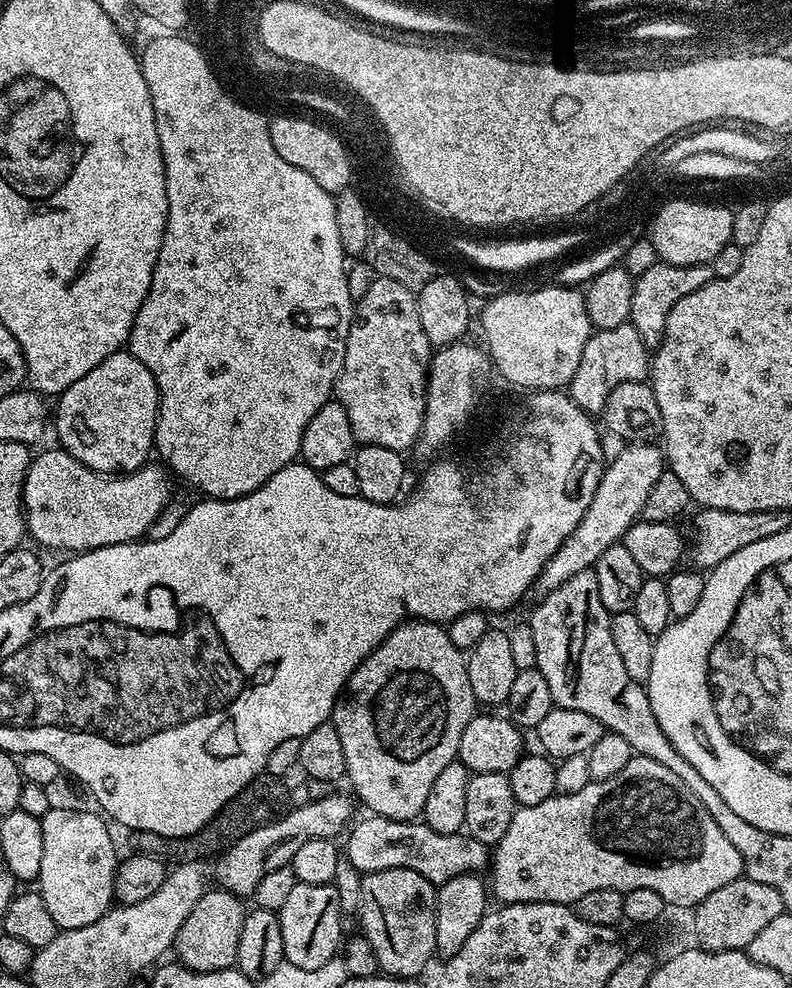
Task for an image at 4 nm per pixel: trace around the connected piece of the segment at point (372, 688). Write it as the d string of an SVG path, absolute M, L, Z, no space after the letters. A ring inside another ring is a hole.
M405 620L378 645L371 654L356 667L354 674L344 687L343 695L336 702L336 708L332 711L330 722L338 730L338 738L342 741L342 751L346 754L346 780L352 783L351 791L355 799L360 800L368 807L369 813L384 816L388 820L415 821L421 815L426 806L426 797L430 794L430 786L438 779L438 774L450 766L452 760L457 759L459 743L466 724L473 716L477 715L478 705L474 698L474 690L470 690L470 678L468 677L468 662L465 653L456 648L448 637L447 627L432 624L429 620Z

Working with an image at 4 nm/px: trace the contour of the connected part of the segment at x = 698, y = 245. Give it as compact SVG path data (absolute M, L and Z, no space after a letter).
M696 198L690 204L671 204L655 210L647 229L647 239L651 240L657 257L665 264L674 266L694 266L711 264L715 255L727 244L732 243L733 209L720 204L703 204Z

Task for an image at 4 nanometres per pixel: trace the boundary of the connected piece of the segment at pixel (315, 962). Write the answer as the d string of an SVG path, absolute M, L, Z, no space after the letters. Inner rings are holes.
M296 883L294 891L280 907L284 959L302 970L312 971L324 963L337 959L342 948L340 936L340 892L335 883L314 886Z

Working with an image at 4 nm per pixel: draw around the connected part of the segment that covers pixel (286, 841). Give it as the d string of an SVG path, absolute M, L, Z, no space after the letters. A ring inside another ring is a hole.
M336 790L332 796L321 801L311 800L308 805L301 808L285 811L272 823L263 824L260 828L239 837L233 843L236 845L217 862L216 872L214 868L215 883L219 887L225 888L227 892L232 892L241 898L251 897L258 882L262 878L266 878L266 874L270 874L270 870L289 867L294 853L306 842L310 842L314 838L331 840L339 837L339 832L343 833L346 825L353 819L352 804L354 805L353 797L351 795L343 796L341 792Z

